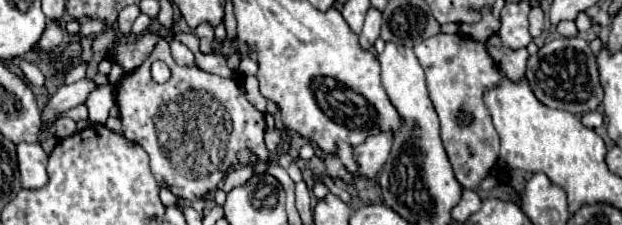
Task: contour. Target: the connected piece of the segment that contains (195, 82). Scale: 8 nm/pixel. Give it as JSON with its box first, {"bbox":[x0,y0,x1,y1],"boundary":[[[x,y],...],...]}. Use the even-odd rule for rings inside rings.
{"bbox":[117,39,271,201],"boundary":[[[161,39],[149,59],[143,61],[141,67],[137,67],[133,73],[127,73],[121,83],[117,85],[117,105],[121,113],[121,125],[127,139],[133,139],[139,143],[149,159],[151,159],[151,171],[157,179],[157,183],[165,183],[165,187],[171,189],[173,195],[193,201],[201,199],[207,191],[213,191],[219,181],[229,173],[231,167],[237,163],[237,153],[243,149],[249,149],[259,161],[267,161],[271,157],[271,151],[265,147],[263,135],[265,135],[265,115],[255,109],[243,91],[243,79],[241,77],[221,77],[211,75],[197,65],[181,67],[173,61],[169,45],[165,39]],[[153,61],[165,61],[171,69],[171,79],[163,85],[155,83],[151,79],[151,63]]]}

